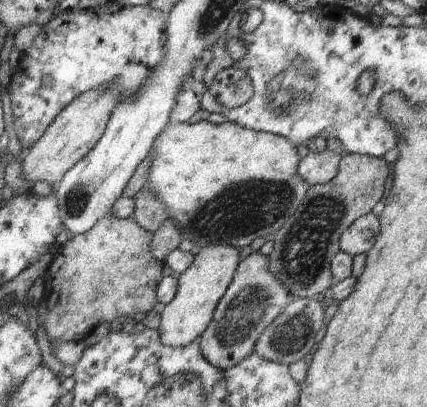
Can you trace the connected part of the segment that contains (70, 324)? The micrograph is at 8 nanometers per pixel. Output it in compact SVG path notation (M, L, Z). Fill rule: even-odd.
M106 215L102 219L98 220L98 223L87 231L85 234L75 234L74 238L62 247L62 249L58 249L58 253L54 256L52 263L49 266L49 275L52 276L52 283L50 287L52 287L54 294L46 297L44 299L46 311L44 314L38 314L37 320L40 325L43 324L44 331L46 333L46 339L50 341L54 346L58 346L64 342L76 342L82 341L86 337L91 334L91 331L96 329L98 325L103 322L112 323L116 317L122 317L122 315L126 315L126 317L134 318L134 315L138 312L146 313L147 311L152 310L154 305L157 303L157 285L159 281L164 277L168 271L165 268L163 262L158 261L151 252L150 244L153 238L153 233L146 231L143 227L140 227L136 220L133 218L120 218L118 219L116 216Z

